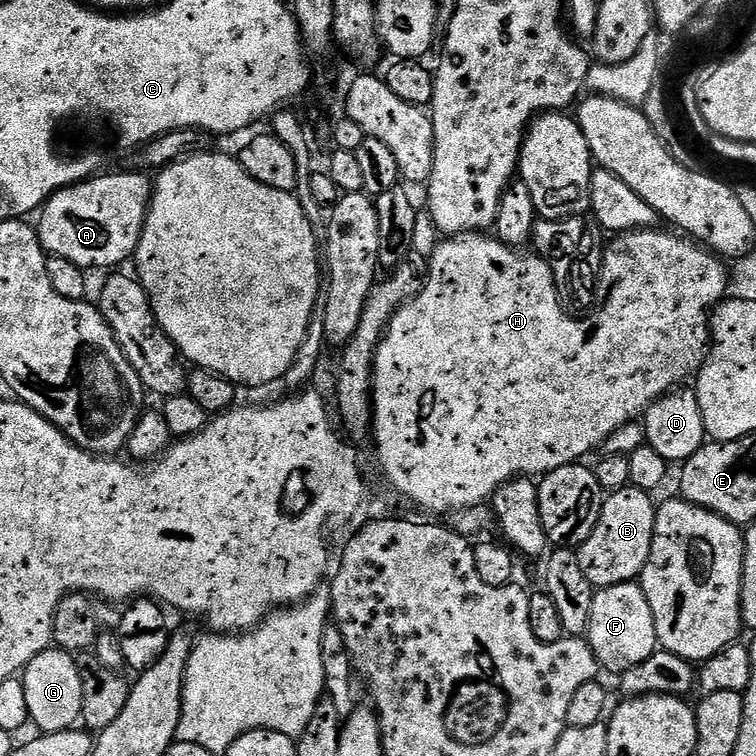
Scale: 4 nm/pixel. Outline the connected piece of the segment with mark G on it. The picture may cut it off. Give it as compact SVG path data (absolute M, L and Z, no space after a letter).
M53 646L47 652L38 654L29 662L22 673L22 679L26 686L26 702L30 705L30 721L37 724L41 733L64 732L67 728L73 727L80 720L82 710L82 678L78 674L73 653L62 652Z

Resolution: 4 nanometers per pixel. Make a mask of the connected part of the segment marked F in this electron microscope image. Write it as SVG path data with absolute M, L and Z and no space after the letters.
M639 583L615 584L609 588L601 588L595 593L586 639L605 673L619 674L630 670L646 662L646 658L657 652L654 614L650 610L650 602L646 602L646 594Z

